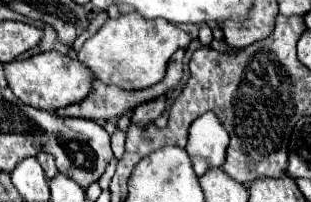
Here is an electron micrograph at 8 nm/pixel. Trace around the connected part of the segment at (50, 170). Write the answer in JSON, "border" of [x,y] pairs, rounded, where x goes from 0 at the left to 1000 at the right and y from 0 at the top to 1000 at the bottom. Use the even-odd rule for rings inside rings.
{"border":[[[119,757],[119,797],[132,807],[132,827],[138,827],[138,847],[145,847],[145,866],[164,886],[177,856],[183,856],[183,827],[177,827],[177,777],[164,767],[164,757]]]}

